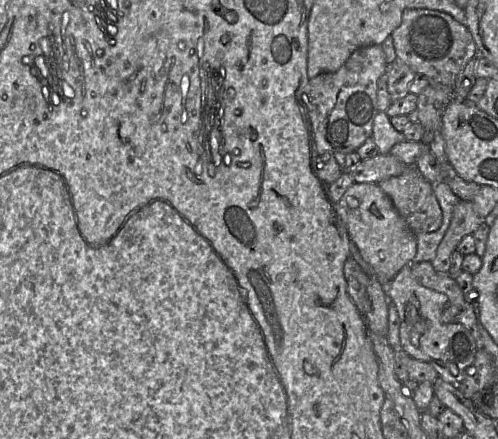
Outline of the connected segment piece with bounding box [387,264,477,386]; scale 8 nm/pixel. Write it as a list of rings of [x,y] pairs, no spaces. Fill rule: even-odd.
[[[409,264],[388,284],[387,298],[398,312],[401,350],[415,360],[430,364],[442,380],[458,386],[466,377],[467,369],[474,363],[477,347],[464,326],[442,323],[443,312],[450,306],[447,296],[419,284]]]

